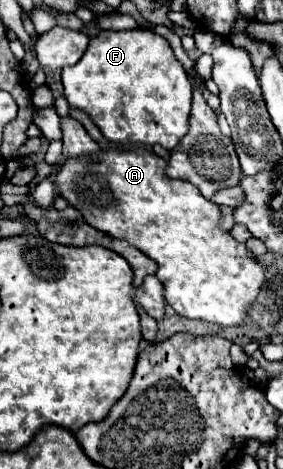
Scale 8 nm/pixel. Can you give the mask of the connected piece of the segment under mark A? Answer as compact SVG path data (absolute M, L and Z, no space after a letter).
M110 148L92 156L64 158L54 170L54 186L58 196L66 198L72 208L80 210L92 228L130 242L158 264L156 276L164 284L164 300L180 316L200 318L222 326L238 326L244 322L246 312L254 304L254 296L258 296L264 282L262 264L252 258L244 244L218 228L220 208L202 198L198 188L190 186L190 182L168 178L166 162L152 150Z

